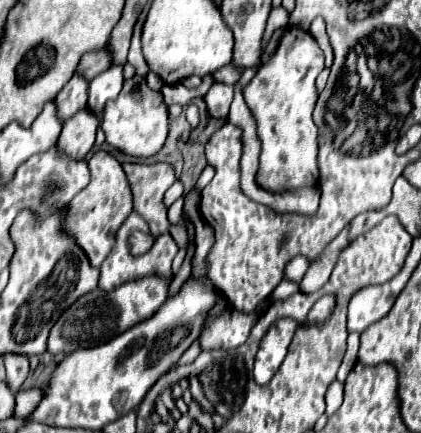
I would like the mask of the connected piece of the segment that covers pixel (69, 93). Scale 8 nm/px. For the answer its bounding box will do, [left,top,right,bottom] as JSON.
[55,73,89,121]

